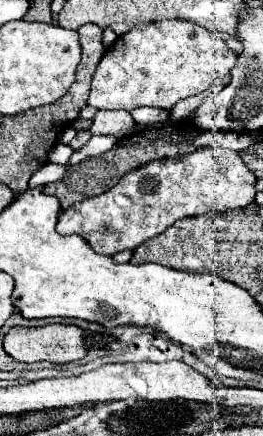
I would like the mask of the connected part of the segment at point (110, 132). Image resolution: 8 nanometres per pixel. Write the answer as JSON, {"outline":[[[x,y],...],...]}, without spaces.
{"outline":[[[99,110],[93,118],[91,134],[95,136],[115,136],[115,138],[125,138],[133,134],[135,130],[135,120],[131,118],[129,112],[103,112]]]}

